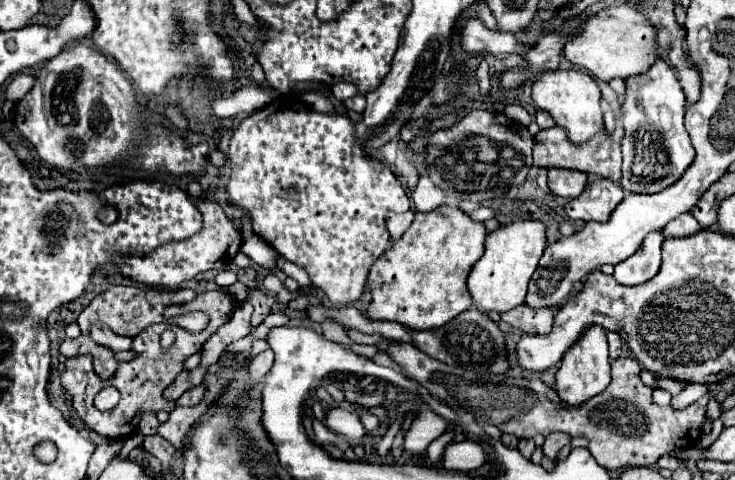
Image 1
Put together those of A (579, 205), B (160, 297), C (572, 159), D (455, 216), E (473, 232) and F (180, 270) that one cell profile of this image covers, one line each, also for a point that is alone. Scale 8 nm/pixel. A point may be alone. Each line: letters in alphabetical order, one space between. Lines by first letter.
A
B
C
D E
F

